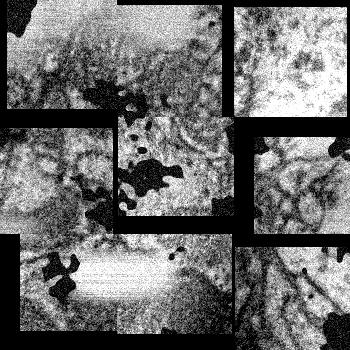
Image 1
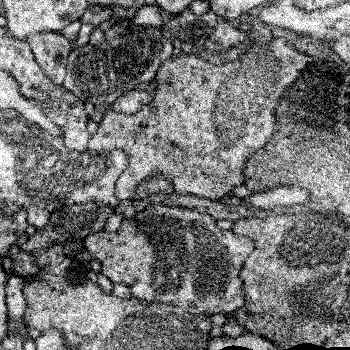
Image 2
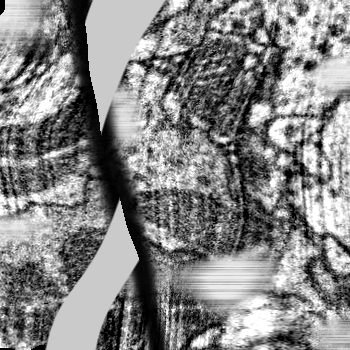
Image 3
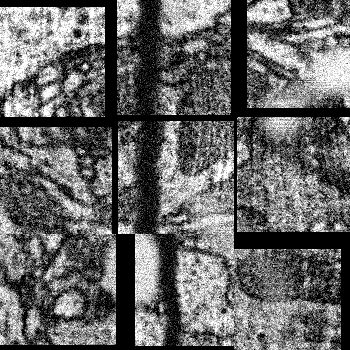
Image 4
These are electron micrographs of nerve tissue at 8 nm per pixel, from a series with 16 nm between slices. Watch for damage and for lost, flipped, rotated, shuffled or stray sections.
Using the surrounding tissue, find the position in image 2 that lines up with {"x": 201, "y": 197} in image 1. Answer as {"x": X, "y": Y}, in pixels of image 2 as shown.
{"x": 207, "y": 87}

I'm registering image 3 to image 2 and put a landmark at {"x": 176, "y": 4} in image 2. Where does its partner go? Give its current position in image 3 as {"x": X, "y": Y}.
{"x": 278, "y": 136}

